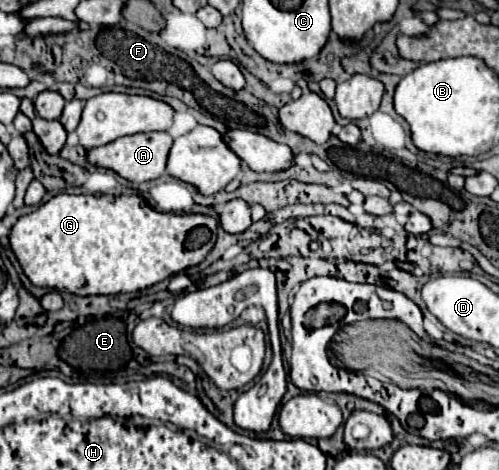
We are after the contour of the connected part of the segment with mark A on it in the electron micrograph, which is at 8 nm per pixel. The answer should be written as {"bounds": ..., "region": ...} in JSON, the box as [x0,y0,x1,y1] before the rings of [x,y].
{"bounds":[86,131,172,183],"region":[[[148,131],[148,133],[138,133],[138,135],[126,135],[126,137],[120,137],[112,143],[108,143],[108,145],[88,149],[86,161],[94,167],[112,169],[114,173],[118,173],[126,181],[140,183],[140,181],[150,181],[150,179],[158,179],[160,175],[164,175],[166,157],[168,157],[170,147],[172,147],[172,137],[168,133]]]}

